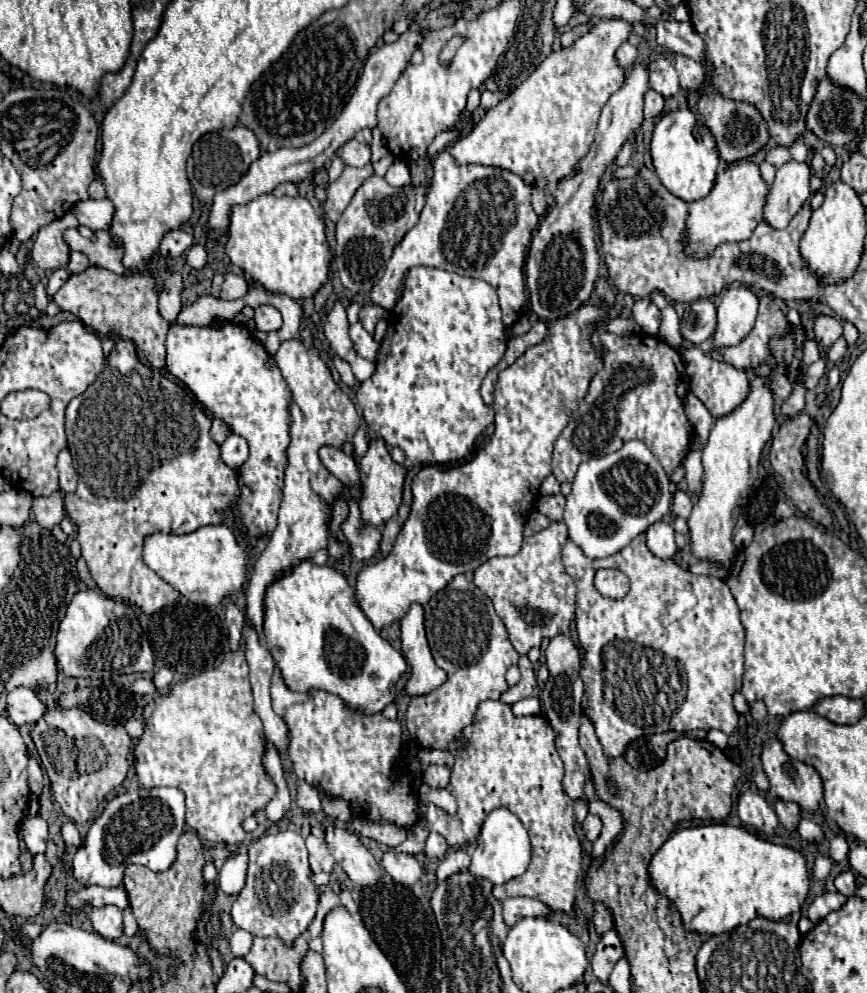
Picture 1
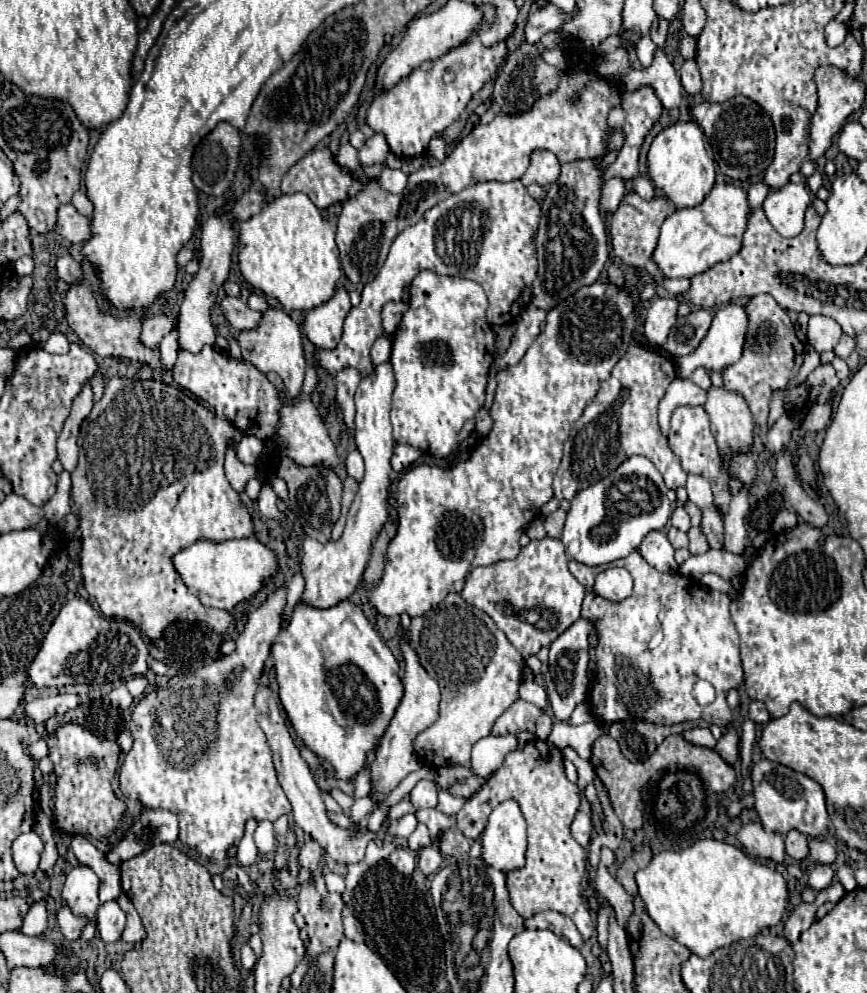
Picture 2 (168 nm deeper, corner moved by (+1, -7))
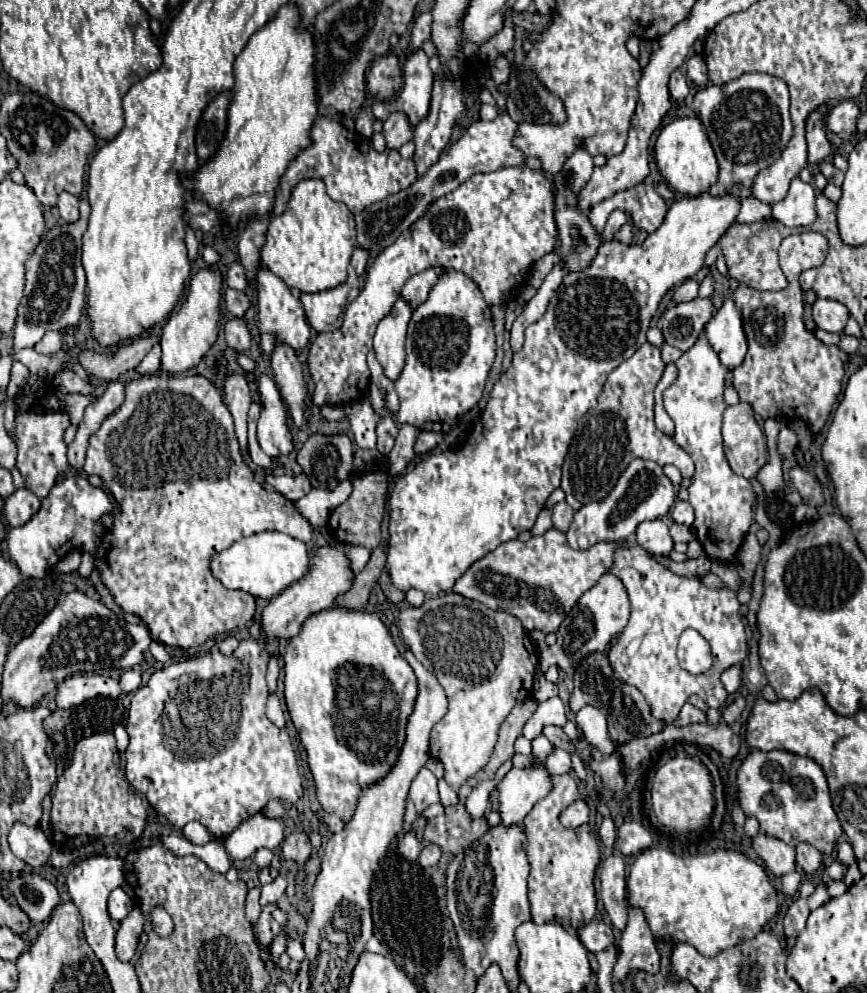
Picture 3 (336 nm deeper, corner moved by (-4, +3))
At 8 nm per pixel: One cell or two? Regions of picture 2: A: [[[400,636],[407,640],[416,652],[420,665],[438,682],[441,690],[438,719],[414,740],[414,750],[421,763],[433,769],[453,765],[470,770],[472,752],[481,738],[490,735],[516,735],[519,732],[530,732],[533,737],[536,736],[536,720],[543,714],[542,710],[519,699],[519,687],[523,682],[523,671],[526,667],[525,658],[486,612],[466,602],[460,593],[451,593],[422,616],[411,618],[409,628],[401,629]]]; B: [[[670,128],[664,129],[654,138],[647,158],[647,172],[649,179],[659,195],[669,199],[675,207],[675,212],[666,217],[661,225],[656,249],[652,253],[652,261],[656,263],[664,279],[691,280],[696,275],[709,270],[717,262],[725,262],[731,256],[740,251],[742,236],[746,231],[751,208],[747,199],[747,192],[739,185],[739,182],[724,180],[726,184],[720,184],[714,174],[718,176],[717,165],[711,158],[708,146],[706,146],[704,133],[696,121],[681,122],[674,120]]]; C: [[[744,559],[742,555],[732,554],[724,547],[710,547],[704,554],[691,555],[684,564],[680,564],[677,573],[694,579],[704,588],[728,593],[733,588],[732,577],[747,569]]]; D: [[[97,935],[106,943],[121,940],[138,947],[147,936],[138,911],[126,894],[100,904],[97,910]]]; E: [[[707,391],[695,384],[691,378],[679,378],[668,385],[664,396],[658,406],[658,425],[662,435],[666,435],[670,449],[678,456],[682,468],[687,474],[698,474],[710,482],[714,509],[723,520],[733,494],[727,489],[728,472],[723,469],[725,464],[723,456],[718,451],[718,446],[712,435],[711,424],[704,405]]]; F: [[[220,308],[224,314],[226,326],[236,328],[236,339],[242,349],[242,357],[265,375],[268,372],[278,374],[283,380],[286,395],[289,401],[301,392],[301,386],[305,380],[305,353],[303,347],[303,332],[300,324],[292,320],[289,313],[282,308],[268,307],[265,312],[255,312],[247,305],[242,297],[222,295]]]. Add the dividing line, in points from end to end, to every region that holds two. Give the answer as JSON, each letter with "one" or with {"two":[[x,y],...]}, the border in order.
{"A":{"two":[[518,699],[494,722],[491,727],[491,734]]},"B":{"two":[[716,180],[709,192],[699,203],[690,207],[677,207],[675,209]]},"C":{"two":[[698,581],[704,573],[709,572],[717,573],[730,581]]},"D":{"two":[[117,900],[117,904],[126,917],[120,936],[121,939]]},"E":{"two":[[702,405],[679,405],[670,414],[667,437]]},"F":{"two":[[262,313],[260,320],[253,328],[237,332]]}}

